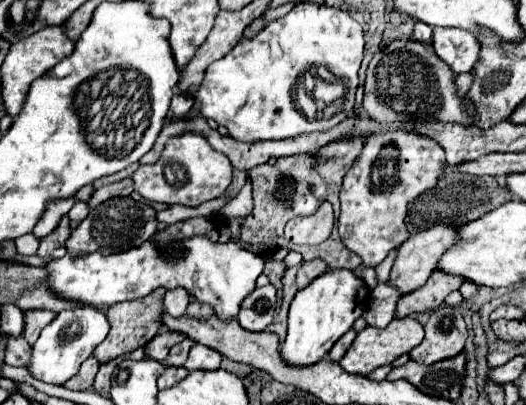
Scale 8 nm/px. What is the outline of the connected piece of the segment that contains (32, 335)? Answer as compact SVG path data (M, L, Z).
M27 310L25 312L25 330L23 336L29 344L35 344L35 340L39 338L39 332L55 318L57 314L51 310Z

